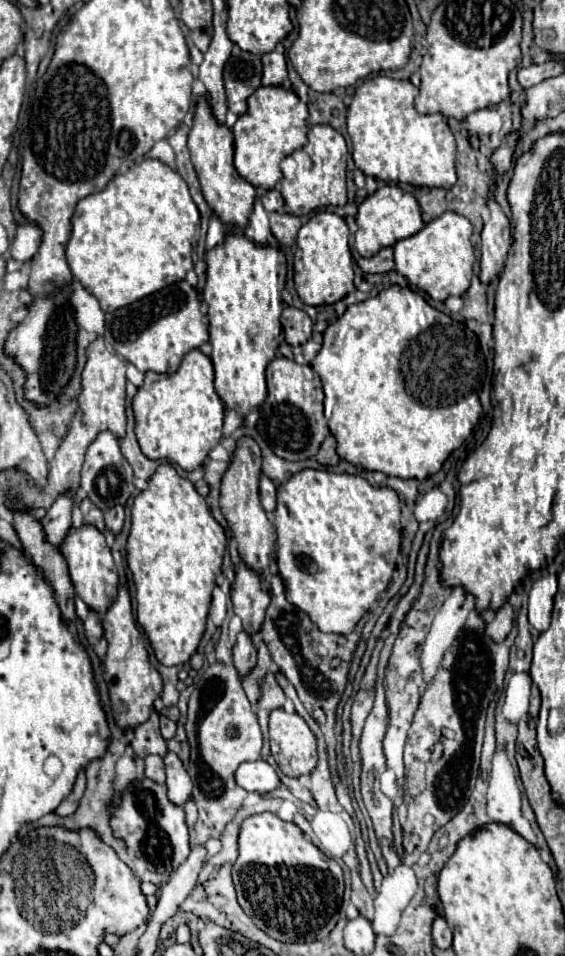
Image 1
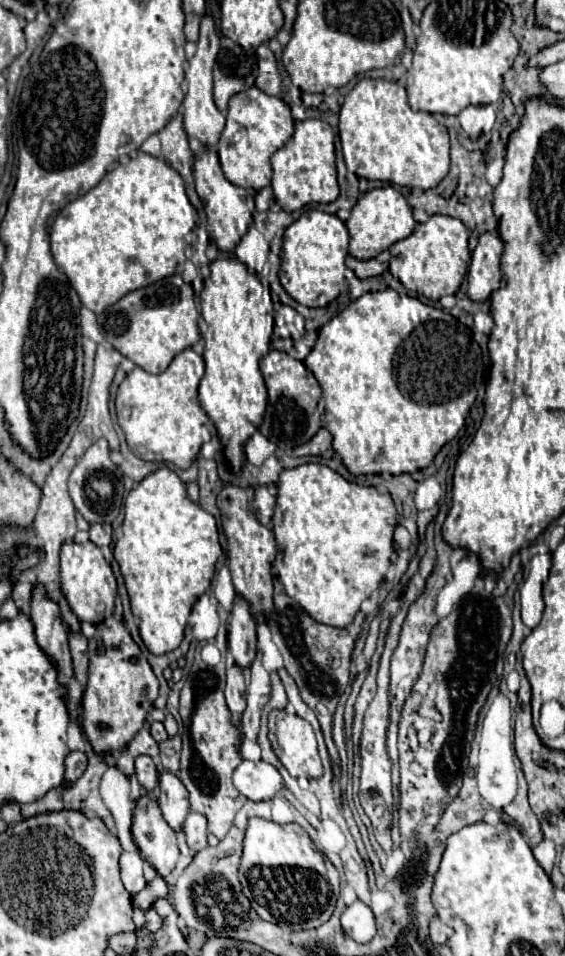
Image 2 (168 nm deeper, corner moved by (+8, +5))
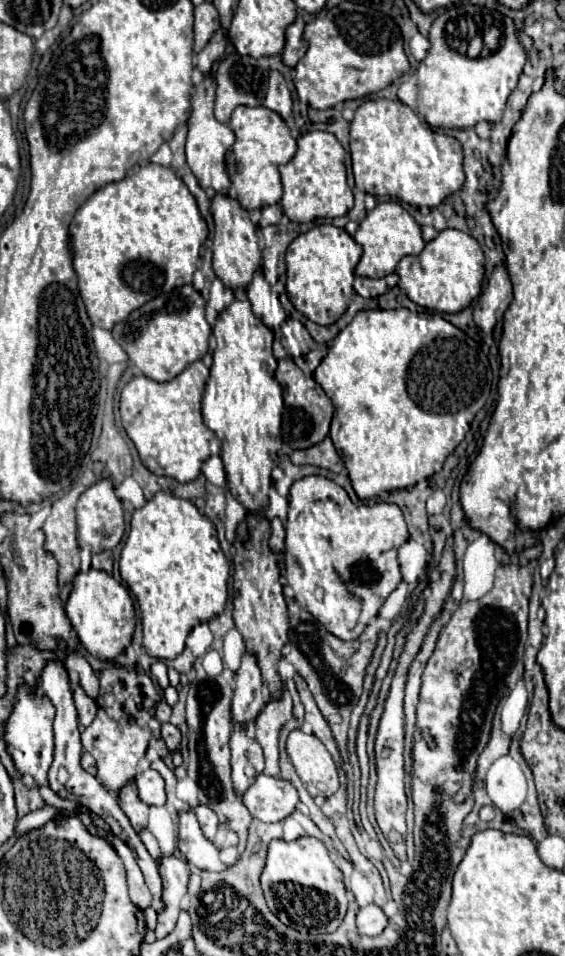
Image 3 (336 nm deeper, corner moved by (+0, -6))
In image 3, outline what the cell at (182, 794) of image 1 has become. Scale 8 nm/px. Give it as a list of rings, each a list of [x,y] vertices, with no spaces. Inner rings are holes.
[[[181,812],[179,816],[179,852],[189,864],[201,870],[207,872],[227,870],[227,866],[219,858],[219,848],[203,836],[193,812]]]

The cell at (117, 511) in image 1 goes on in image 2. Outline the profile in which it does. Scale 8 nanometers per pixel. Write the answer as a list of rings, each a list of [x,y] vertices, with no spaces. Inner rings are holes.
[[[93,523],[89,529],[89,539],[99,547],[109,545],[111,543],[111,525],[109,523]]]

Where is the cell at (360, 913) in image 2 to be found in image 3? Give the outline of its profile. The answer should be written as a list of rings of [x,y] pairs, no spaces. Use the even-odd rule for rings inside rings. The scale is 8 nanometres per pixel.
[[[369,904],[369,906],[359,908],[359,912],[357,912],[359,934],[377,936],[385,930],[385,926],[387,926],[387,916],[377,904]]]

